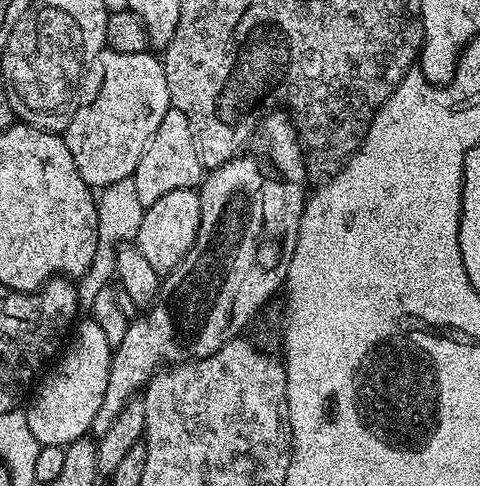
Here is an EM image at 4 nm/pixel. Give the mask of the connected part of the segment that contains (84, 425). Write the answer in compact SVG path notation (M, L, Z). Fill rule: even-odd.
M91 318L83 320L79 321L74 335L59 353L52 376L45 375L35 385L27 401L29 404L26 404L26 411L30 430L41 445L67 446L73 444L75 440L87 437L94 422L94 414L98 414L98 406L102 406L104 401L114 345L108 341L106 334L102 334L102 326L98 326L96 320Z

